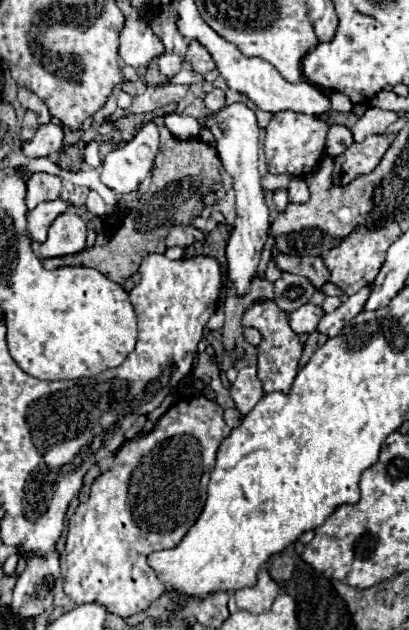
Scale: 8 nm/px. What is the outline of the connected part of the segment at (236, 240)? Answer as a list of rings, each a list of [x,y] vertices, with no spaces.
[[[243,102],[229,104],[221,108],[217,114],[209,114],[205,124],[215,136],[221,164],[233,176],[233,190],[237,192],[237,220],[227,242],[227,264],[229,264],[229,280],[235,286],[237,294],[243,296],[249,290],[253,274],[257,272],[261,250],[269,234],[269,210],[263,202],[261,174],[257,170],[257,150],[259,150],[257,144],[261,130],[255,120],[255,112],[247,108]]]

